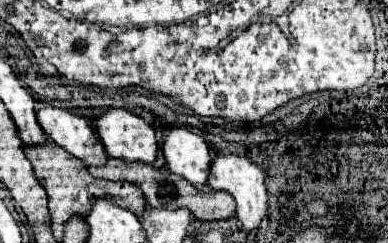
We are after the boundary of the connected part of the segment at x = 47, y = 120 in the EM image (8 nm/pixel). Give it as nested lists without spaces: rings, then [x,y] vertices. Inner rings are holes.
[[[43,106],[37,110],[37,122],[55,144],[81,158],[85,166],[99,166],[105,162],[105,148],[101,146],[93,124],[85,116],[71,114],[69,110],[53,106]]]

